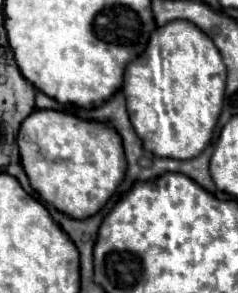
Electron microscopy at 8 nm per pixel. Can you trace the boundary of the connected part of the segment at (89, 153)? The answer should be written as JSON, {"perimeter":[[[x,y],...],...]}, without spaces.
{"perimeter":[[[59,110],[31,112],[21,124],[17,144],[31,188],[59,212],[77,220],[89,218],[103,208],[127,168],[123,140],[113,126],[79,120]]]}

